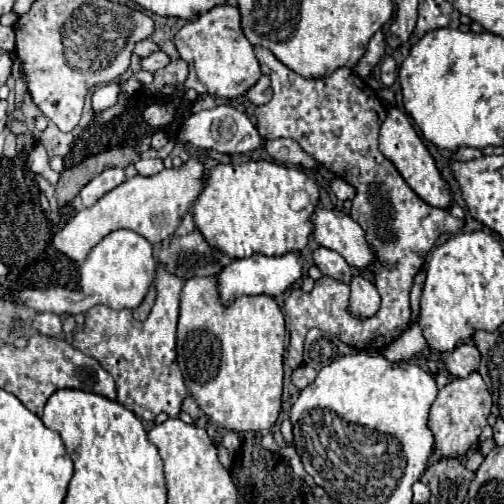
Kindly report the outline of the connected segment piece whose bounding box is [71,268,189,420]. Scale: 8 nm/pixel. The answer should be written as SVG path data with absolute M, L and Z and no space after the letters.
M159 268L155 286L157 300L145 322L137 322L127 310L113 310L99 304L85 314L85 326L73 334L71 342L73 348L95 358L113 376L117 386L117 402L133 410L141 420L155 420L161 412L175 418L183 400L189 396L175 360L175 332L183 280Z

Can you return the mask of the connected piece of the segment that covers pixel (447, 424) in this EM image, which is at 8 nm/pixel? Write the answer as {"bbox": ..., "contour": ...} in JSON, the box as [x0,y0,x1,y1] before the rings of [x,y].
{"bbox":[429,372,491,458],"contour":[[[473,372],[467,378],[453,378],[445,388],[441,388],[437,400],[431,406],[429,418],[429,426],[435,434],[435,454],[443,458],[465,456],[467,450],[477,442],[481,430],[487,426],[491,406],[491,394],[479,372]]]}

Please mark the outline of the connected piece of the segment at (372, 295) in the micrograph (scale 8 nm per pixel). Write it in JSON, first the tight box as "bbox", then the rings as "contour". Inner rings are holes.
{"bbox":[351,274,381,316],"contour":[[[357,274],[353,276],[351,280],[351,312],[359,314],[359,316],[373,316],[380,308],[381,298],[379,298],[379,292],[375,288],[375,284]]]}

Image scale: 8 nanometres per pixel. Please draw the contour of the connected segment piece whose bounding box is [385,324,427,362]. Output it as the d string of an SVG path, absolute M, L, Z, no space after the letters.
M413 324L411 330L405 330L397 338L395 352L393 352L393 348L395 348L395 344L393 346L387 346L387 350L385 350L385 356L389 360L393 360L393 362L397 362L397 360L409 360L411 356L421 354L427 348L427 340L425 340L425 336L421 332L421 326L419 324Z

